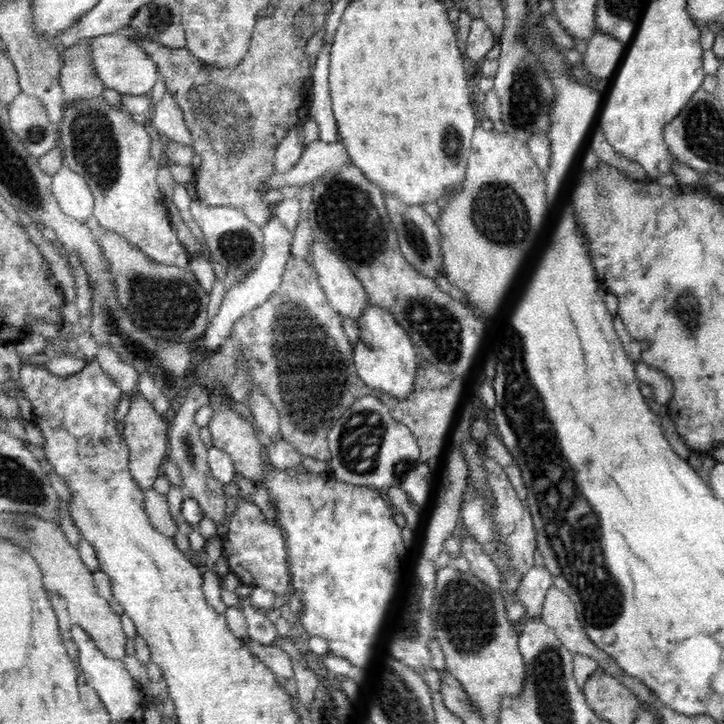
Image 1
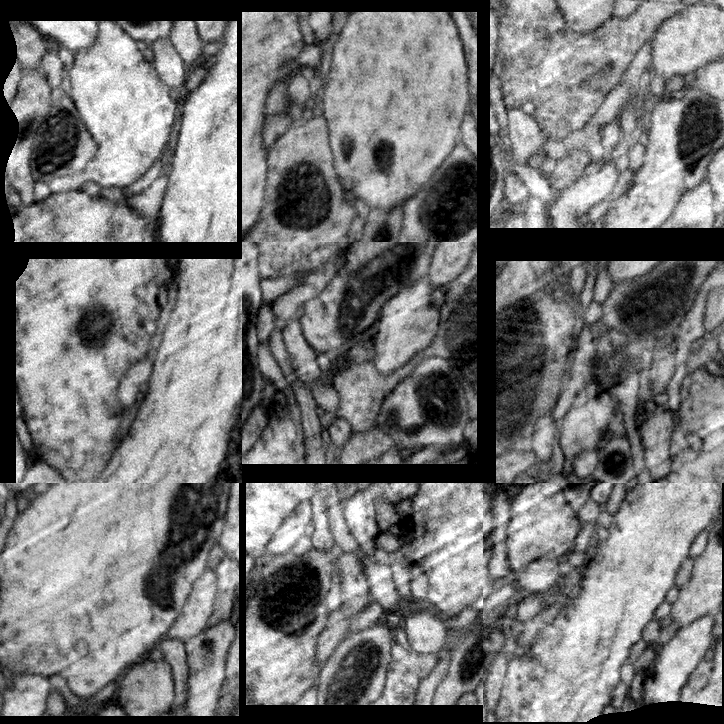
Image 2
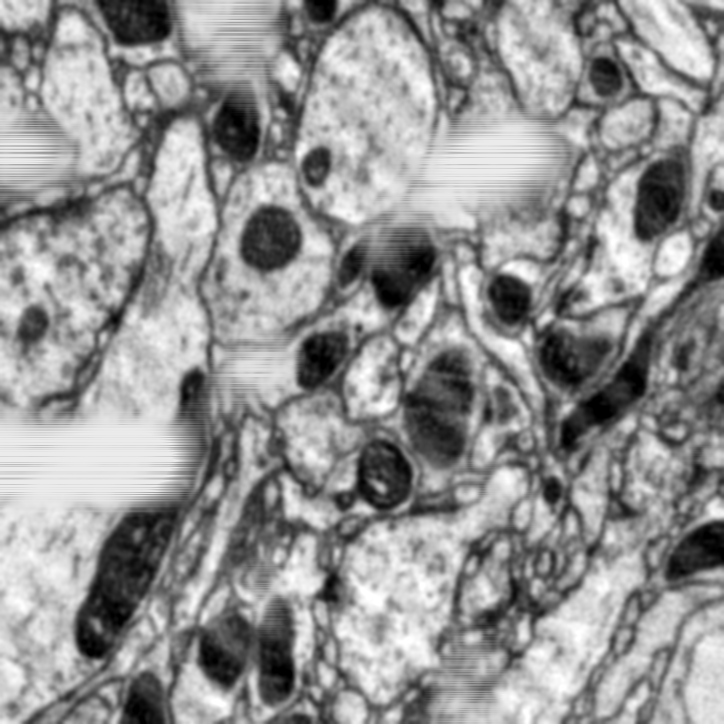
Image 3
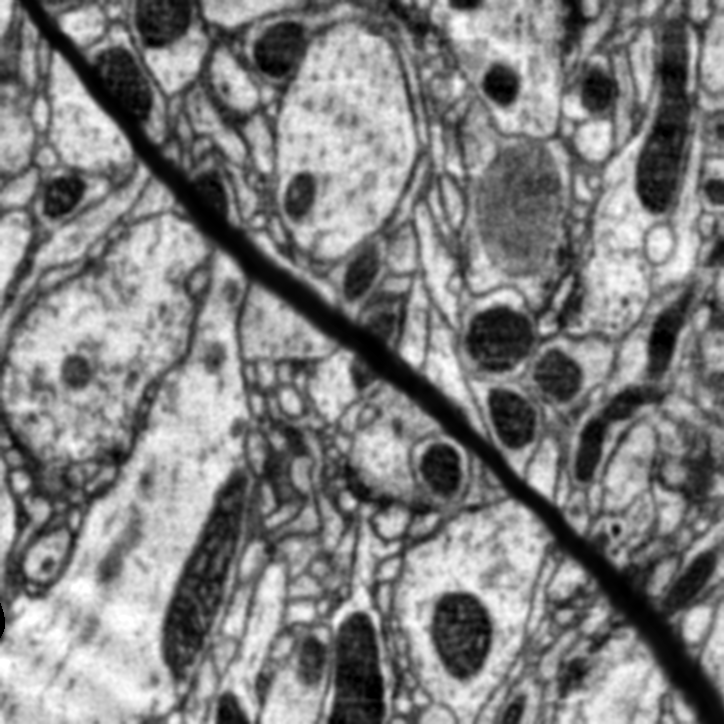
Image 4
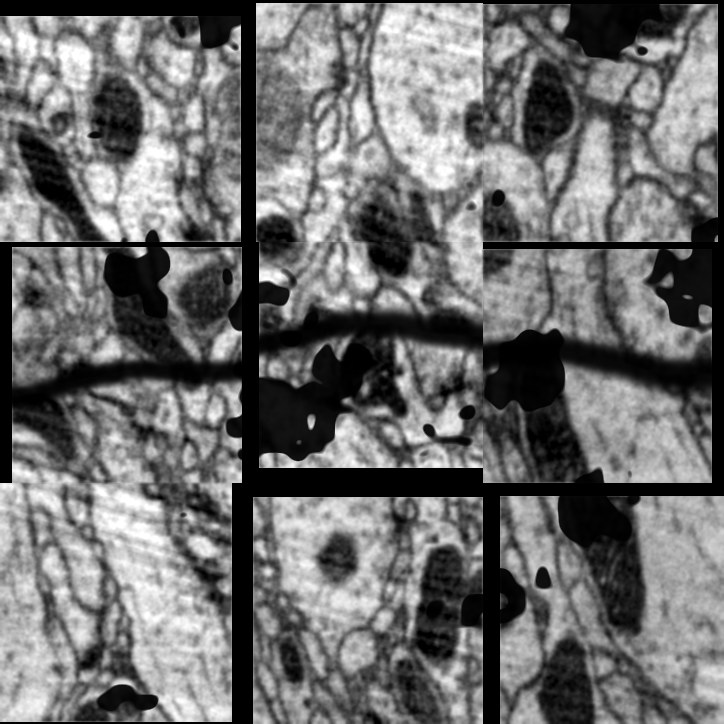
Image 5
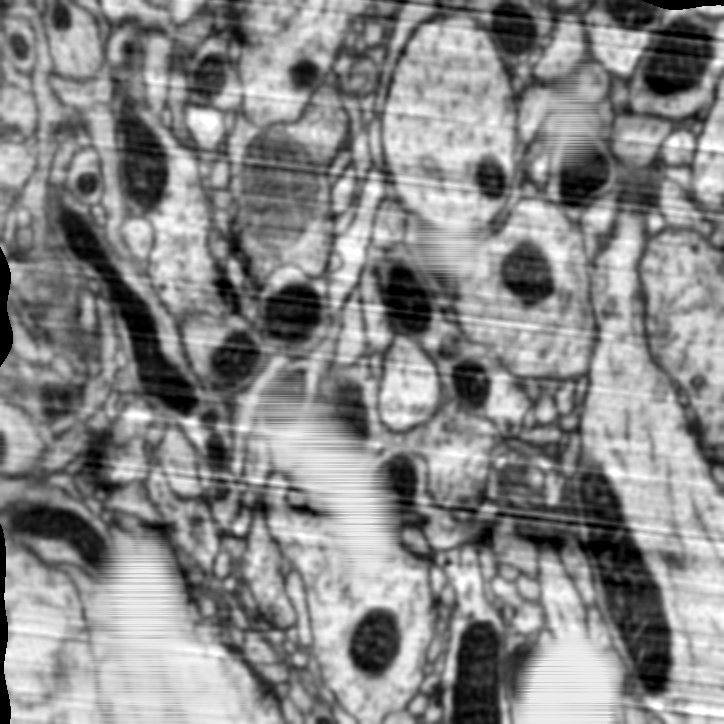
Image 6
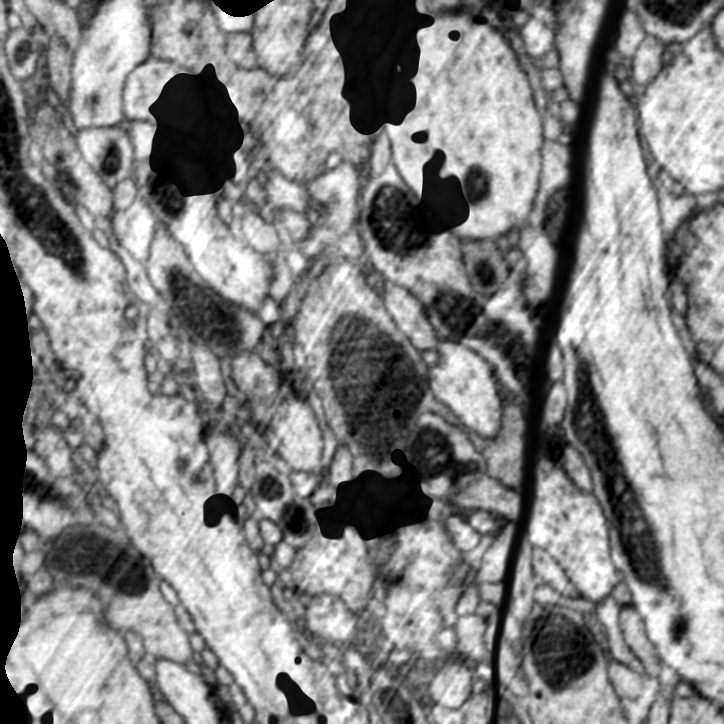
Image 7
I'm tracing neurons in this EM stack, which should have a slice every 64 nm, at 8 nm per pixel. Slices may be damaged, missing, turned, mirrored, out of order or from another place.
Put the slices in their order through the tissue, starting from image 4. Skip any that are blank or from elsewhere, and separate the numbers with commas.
4, 6, 5, 3, 1, 2, 7

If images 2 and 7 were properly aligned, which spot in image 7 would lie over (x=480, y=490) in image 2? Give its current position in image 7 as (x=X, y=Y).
(x=397, y=547)

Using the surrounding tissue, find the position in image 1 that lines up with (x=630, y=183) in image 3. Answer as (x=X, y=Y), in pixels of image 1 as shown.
(x=122, y=125)

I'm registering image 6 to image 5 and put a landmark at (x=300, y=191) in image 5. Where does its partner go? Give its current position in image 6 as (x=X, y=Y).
(x=316, y=254)

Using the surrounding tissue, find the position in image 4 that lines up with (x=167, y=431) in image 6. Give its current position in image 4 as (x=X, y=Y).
(x=637, y=442)

